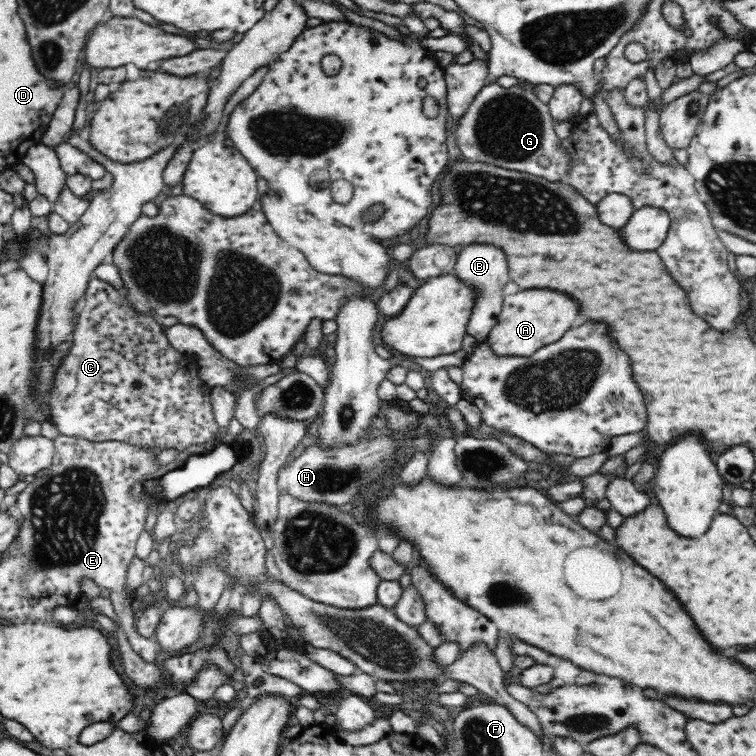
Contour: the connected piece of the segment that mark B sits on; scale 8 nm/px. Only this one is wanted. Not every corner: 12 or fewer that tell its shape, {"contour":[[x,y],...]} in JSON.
{"contour":[[462,247],[452,270],[474,293],[466,334],[481,342],[496,324],[506,255]]}

